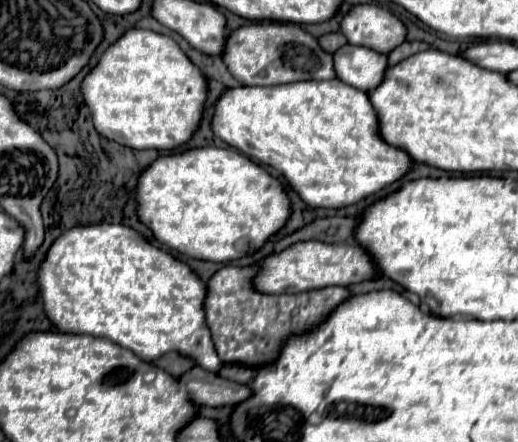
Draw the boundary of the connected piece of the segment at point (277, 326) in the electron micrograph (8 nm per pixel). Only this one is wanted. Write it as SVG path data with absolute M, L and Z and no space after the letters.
M226 265L208 281L206 321L224 365L272 365L290 335L302 335L322 325L338 305L352 297L352 291L336 287L298 295L266 295L254 287L256 273L256 265Z

